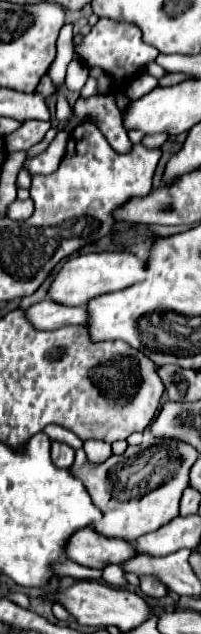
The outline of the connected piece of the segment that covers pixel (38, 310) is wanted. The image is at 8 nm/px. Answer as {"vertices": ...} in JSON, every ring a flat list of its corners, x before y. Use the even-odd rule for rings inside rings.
{"vertices":[[42,300,26,310,30,322,38,330,56,330,70,324,88,324,90,312,86,306,64,306,54,300]]}

